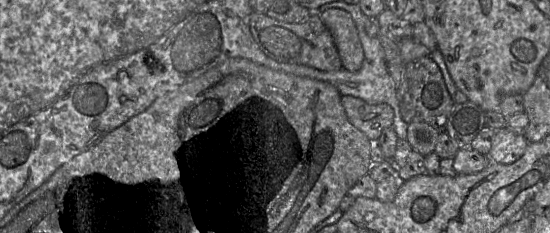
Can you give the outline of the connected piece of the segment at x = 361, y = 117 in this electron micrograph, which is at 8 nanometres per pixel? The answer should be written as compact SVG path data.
M341 95L341 102L350 122L373 142L384 128L393 125L394 111L386 103L368 104L352 95Z

